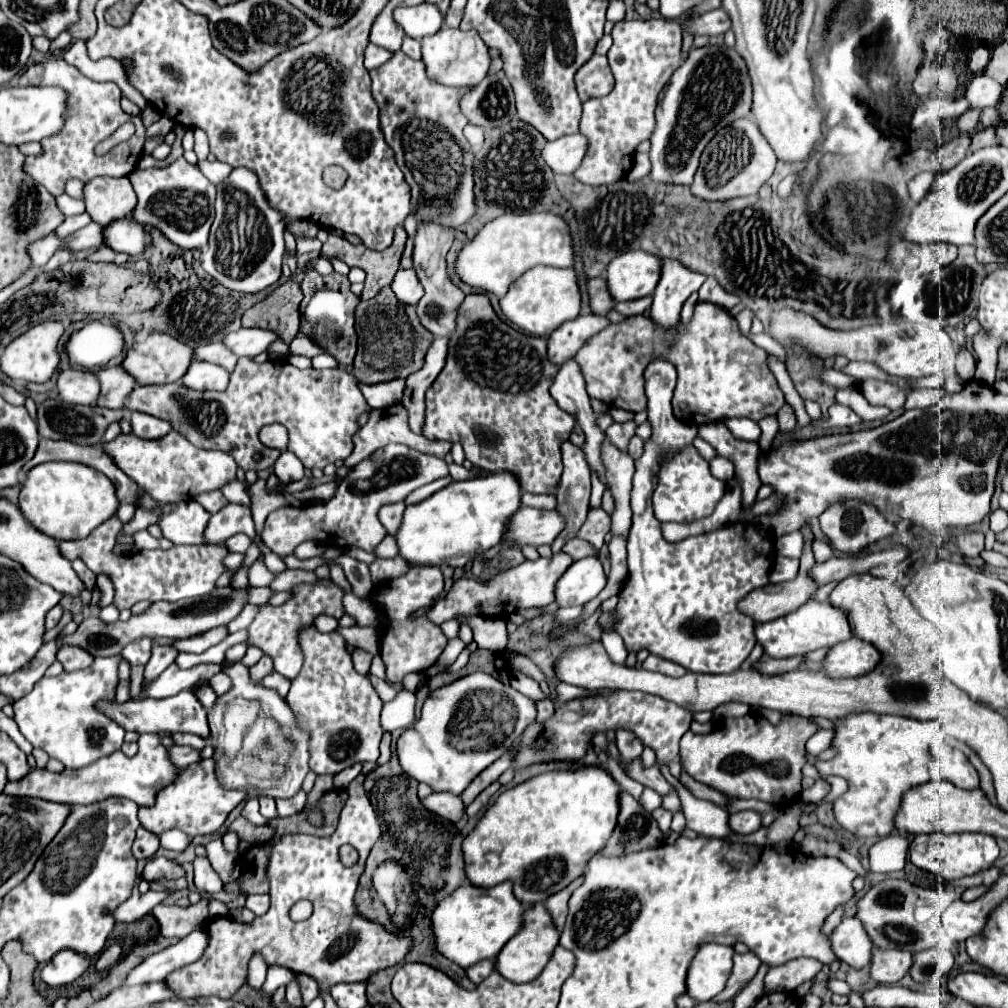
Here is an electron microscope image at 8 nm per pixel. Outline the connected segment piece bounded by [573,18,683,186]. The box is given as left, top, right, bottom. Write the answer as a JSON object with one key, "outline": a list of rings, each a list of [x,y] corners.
{"outline":[[[621,20],[613,28],[613,46],[607,52],[615,88],[603,98],[583,102],[579,132],[587,138],[587,154],[575,170],[575,178],[587,186],[615,184],[627,176],[631,156],[641,140],[647,140],[655,128],[657,98],[675,68],[683,62],[681,56],[681,24],[675,20]]]}

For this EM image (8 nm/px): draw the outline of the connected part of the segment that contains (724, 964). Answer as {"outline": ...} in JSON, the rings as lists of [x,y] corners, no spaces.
{"outline":[[[703,944],[687,970],[687,994],[697,1002],[717,996],[731,974],[733,948],[723,944]]]}

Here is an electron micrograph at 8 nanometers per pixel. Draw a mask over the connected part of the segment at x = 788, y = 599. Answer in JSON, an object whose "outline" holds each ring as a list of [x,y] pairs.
{"outline":[[[806,522],[800,529],[803,535],[803,554],[801,556],[801,570],[799,570],[799,576],[791,582],[781,582],[781,584],[767,584],[759,590],[753,590],[751,594],[747,594],[747,598],[743,602],[739,602],[739,610],[743,610],[747,616],[755,618],[755,622],[769,622],[769,620],[775,620],[775,618],[781,618],[793,610],[797,610],[801,604],[805,604],[809,600],[809,596],[819,588],[809,576],[807,572],[811,570],[811,566],[815,564],[815,558],[813,558],[812,542],[814,535],[811,531],[810,524]]]}

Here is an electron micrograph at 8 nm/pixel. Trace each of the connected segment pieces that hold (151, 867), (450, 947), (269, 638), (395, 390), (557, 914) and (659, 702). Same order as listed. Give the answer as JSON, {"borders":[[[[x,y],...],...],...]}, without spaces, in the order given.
{"borders":[[[[155,856],[147,862],[145,870],[143,870],[143,880],[147,882],[153,882],[153,880],[161,880],[161,878],[167,878],[167,880],[175,880],[175,878],[181,878],[185,876],[183,868],[179,864],[175,864],[173,860],[165,858],[165,856]]],[[[503,882],[493,888],[475,888],[471,884],[463,884],[459,890],[443,898],[443,902],[439,902],[431,914],[435,950],[461,968],[473,966],[479,960],[495,958],[505,942],[517,934],[525,908],[527,906],[515,898],[511,882]]],[[[319,580],[315,584],[297,584],[291,588],[291,598],[281,606],[259,606],[253,622],[247,628],[249,646],[257,646],[263,654],[271,656],[273,666],[279,674],[293,680],[303,666],[303,652],[299,646],[299,630],[303,626],[311,626],[319,614],[327,614],[333,618],[343,616],[343,590],[331,580]]],[[[393,380],[393,382],[375,384],[375,386],[361,384],[361,392],[373,410],[377,410],[377,408],[381,410],[381,408],[391,406],[395,402],[401,402],[403,390],[405,390],[405,380]]],[[[583,876],[577,878],[575,882],[571,882],[571,886],[555,892],[551,898],[547,898],[545,902],[545,908],[549,910],[553,922],[555,922],[555,928],[561,932],[563,930],[563,924],[565,924],[565,918],[567,918],[567,902],[569,902],[569,896],[573,894],[575,886],[579,886],[579,882],[583,882]]],[[[615,690],[611,694],[591,694],[591,696],[583,696],[583,698],[573,698],[569,702],[563,702],[561,706],[557,706],[555,714],[547,722],[531,722],[531,726],[527,726],[527,730],[523,730],[523,734],[517,738],[517,742],[511,744],[511,752],[515,754],[513,768],[521,770],[521,768],[527,768],[527,766],[539,764],[539,762],[577,762],[587,754],[591,740],[597,732],[621,730],[621,728],[639,736],[643,746],[653,748],[657,754],[657,764],[669,764],[671,760],[675,760],[679,756],[679,740],[689,730],[689,726],[691,726],[691,712],[687,708],[681,708],[673,702],[667,702],[659,696],[645,694],[645,692]]]]}

